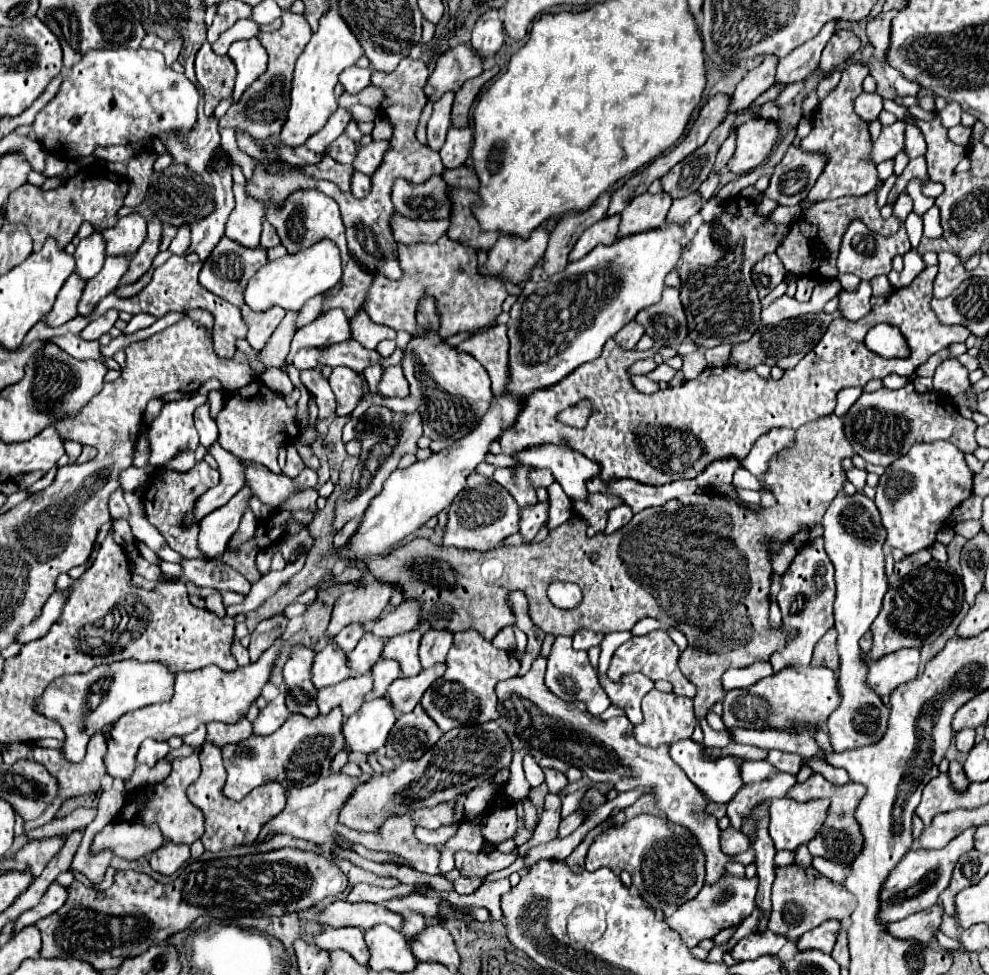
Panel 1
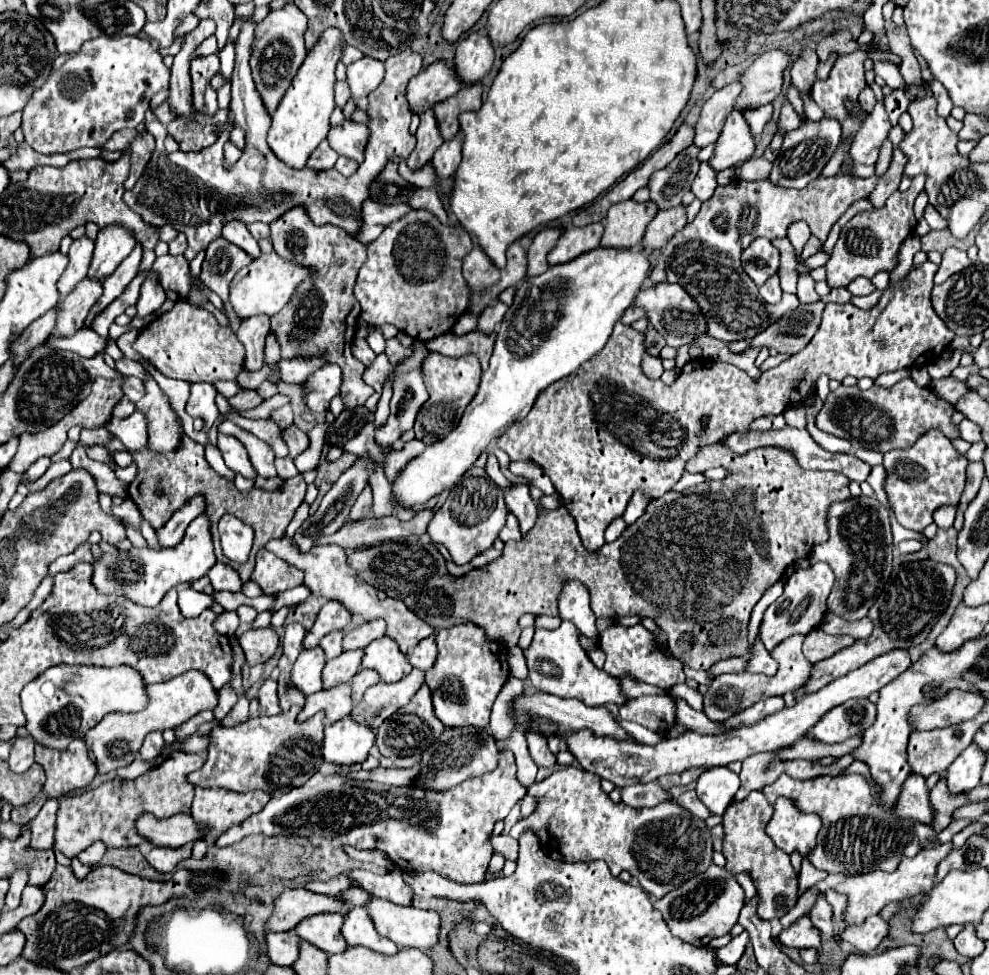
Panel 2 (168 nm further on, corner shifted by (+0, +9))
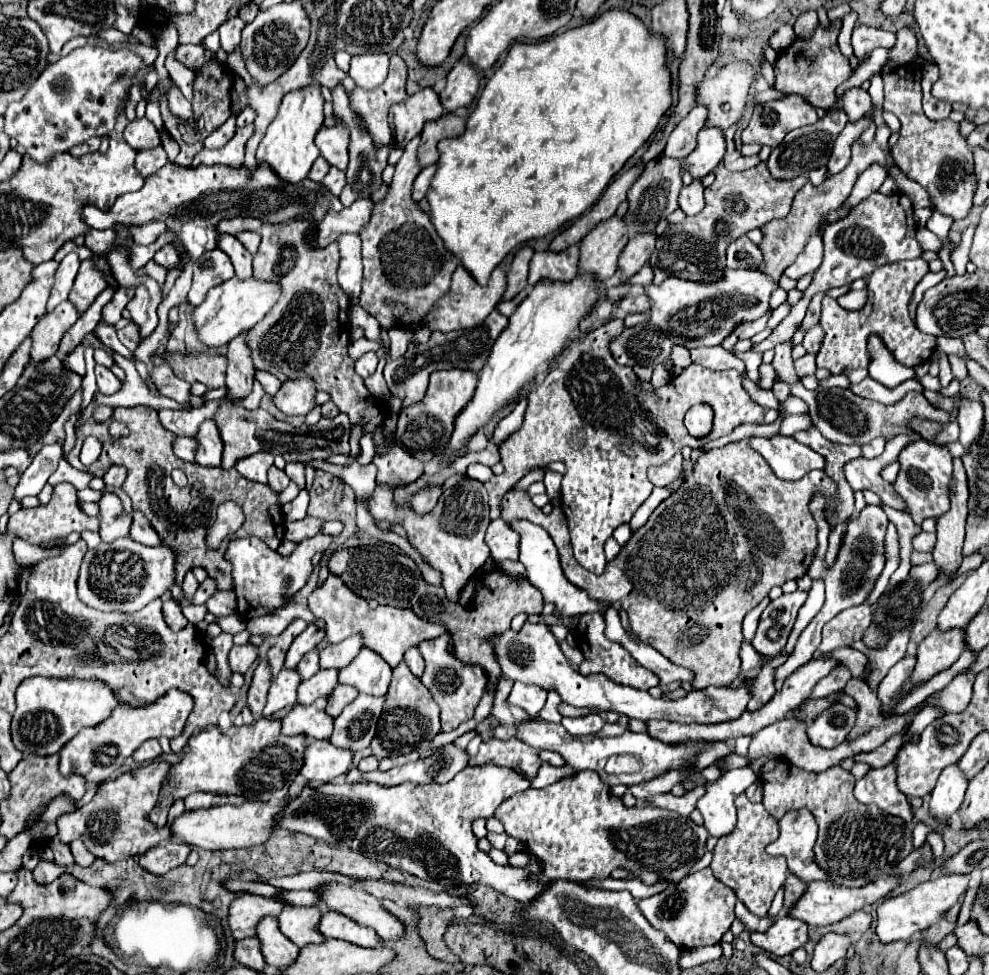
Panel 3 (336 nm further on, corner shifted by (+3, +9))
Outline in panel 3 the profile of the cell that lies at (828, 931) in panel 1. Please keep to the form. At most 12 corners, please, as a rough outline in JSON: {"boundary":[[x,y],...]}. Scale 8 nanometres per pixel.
{"boundary":[[784,915],[752,945],[784,957],[808,941],[808,927]]}

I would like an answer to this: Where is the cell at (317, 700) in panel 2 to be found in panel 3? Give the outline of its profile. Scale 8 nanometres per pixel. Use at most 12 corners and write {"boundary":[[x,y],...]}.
{"boundary":[[326,699],[296,705],[282,719],[282,735],[328,739]]}

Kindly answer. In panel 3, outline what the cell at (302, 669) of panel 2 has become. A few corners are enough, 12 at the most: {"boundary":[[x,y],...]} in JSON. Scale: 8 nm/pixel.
{"boundary":[[282,669],[270,685],[262,717],[296,703],[298,673]]}

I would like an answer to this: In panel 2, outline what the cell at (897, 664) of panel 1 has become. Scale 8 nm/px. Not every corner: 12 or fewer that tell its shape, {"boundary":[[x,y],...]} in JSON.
{"boundary":[[893,649],[803,695],[795,707],[723,735],[659,745],[565,743],[615,787],[793,745],[833,705],[869,697],[909,669]]}

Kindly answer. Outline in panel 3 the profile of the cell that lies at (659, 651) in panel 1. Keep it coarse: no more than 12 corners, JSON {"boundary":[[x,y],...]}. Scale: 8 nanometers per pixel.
{"boundary":[[602,613],[582,615],[576,631],[582,675],[648,691],[660,679],[604,637]]}

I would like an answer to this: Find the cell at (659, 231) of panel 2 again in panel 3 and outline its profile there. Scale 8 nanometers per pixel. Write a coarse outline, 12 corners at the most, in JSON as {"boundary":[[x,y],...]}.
{"boundary":[[654,233],[636,235],[618,257],[620,281],[638,273],[656,245]]}

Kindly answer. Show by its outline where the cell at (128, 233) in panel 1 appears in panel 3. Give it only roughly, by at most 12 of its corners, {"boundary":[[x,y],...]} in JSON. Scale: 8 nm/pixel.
{"boundary":[[82,261],[68,299],[82,315],[104,289],[104,275]]}

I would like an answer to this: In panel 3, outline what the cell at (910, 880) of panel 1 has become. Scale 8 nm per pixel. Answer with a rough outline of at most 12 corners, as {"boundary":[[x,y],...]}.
{"boundary":[[894,875],[860,889],[814,881],[788,909],[808,927],[838,923],[884,899]]}

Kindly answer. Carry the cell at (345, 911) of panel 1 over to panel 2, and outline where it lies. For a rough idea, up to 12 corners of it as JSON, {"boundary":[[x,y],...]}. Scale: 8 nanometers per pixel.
{"boundary":[[289,889],[275,901],[269,931],[295,929],[305,917],[349,913],[331,895]]}

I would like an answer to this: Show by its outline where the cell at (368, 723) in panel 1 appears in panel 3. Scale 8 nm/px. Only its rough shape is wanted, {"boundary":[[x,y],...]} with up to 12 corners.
{"boundary":[[310,741],[298,771],[310,785],[332,783],[352,765],[348,749]]}

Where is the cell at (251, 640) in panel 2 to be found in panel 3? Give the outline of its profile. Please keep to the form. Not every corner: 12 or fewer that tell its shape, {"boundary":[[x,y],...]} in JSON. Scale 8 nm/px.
{"boundary":[[252,645],[230,649],[228,665],[232,673],[244,673],[258,653]]}

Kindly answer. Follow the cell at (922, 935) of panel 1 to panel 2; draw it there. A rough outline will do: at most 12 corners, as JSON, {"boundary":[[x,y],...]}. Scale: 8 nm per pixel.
{"boundary":[[869,917],[841,935],[861,953],[871,953],[889,935],[883,917]]}

